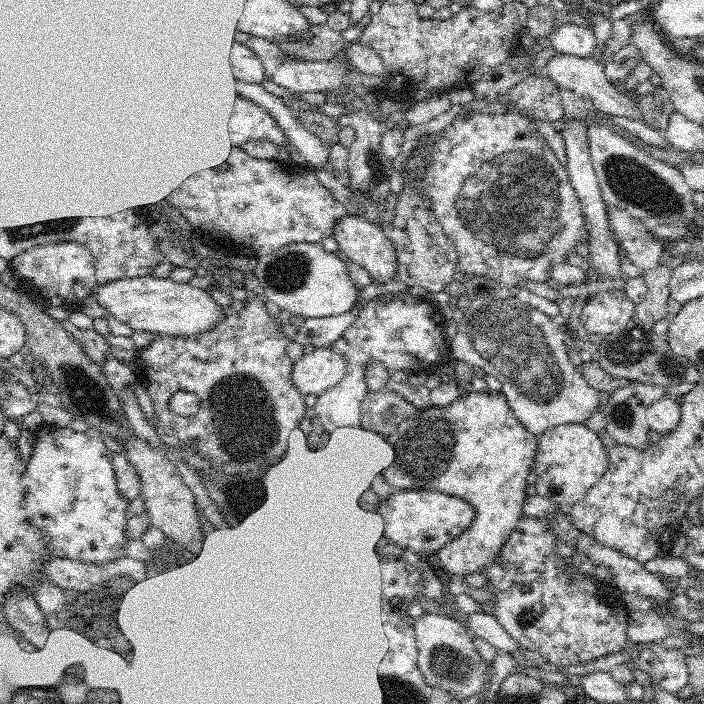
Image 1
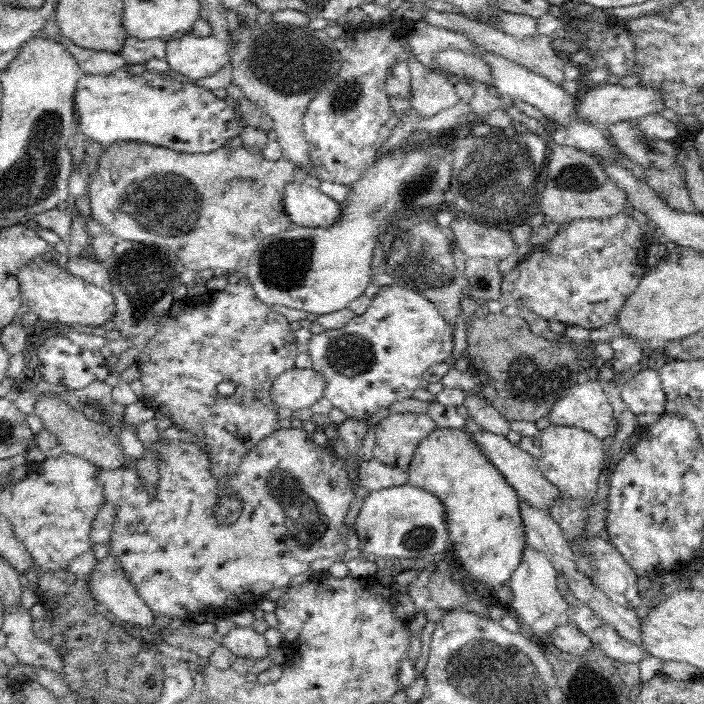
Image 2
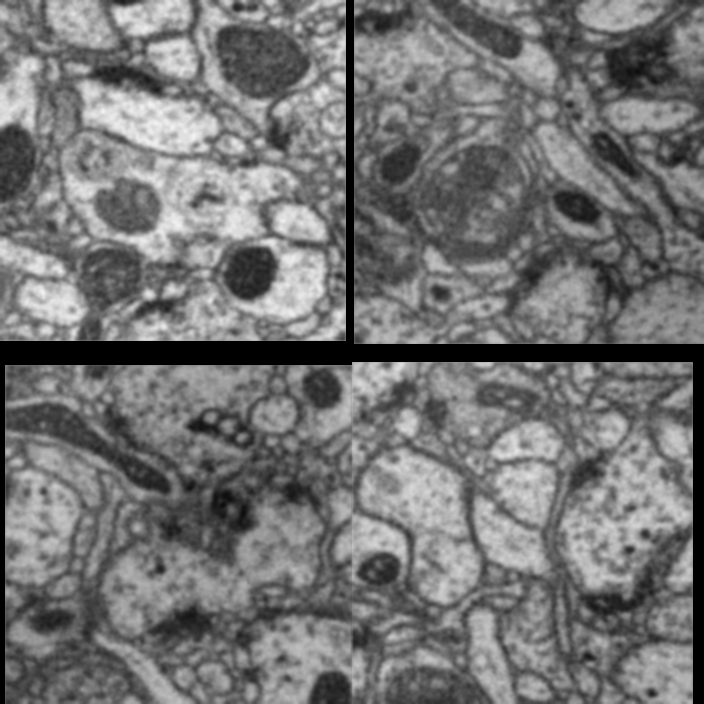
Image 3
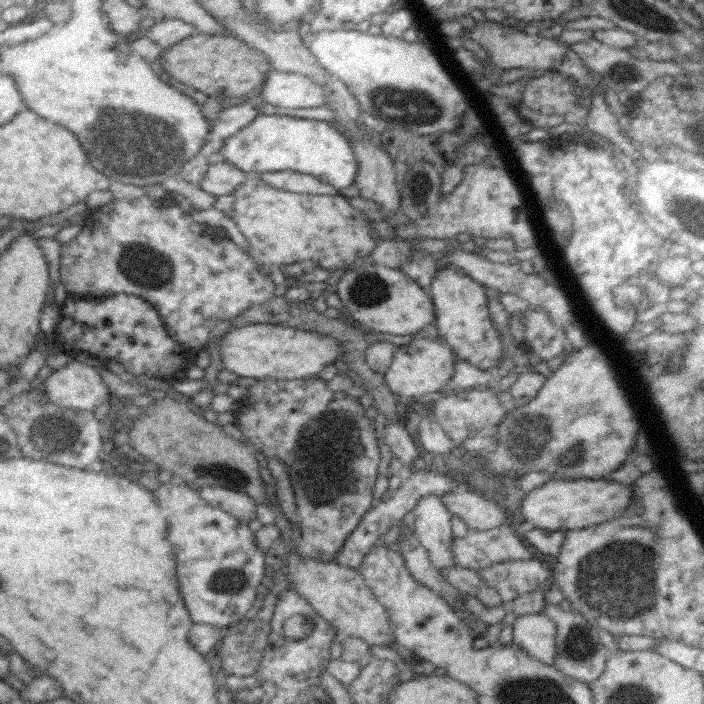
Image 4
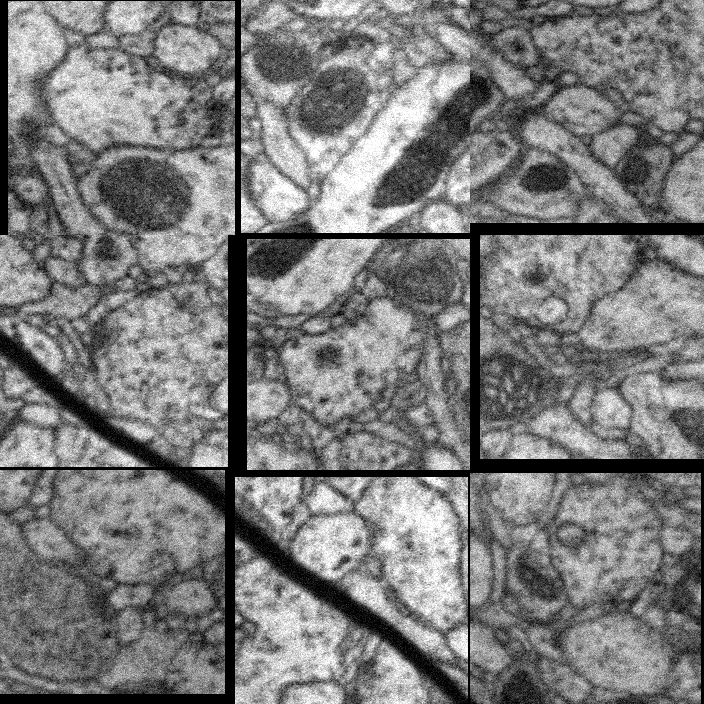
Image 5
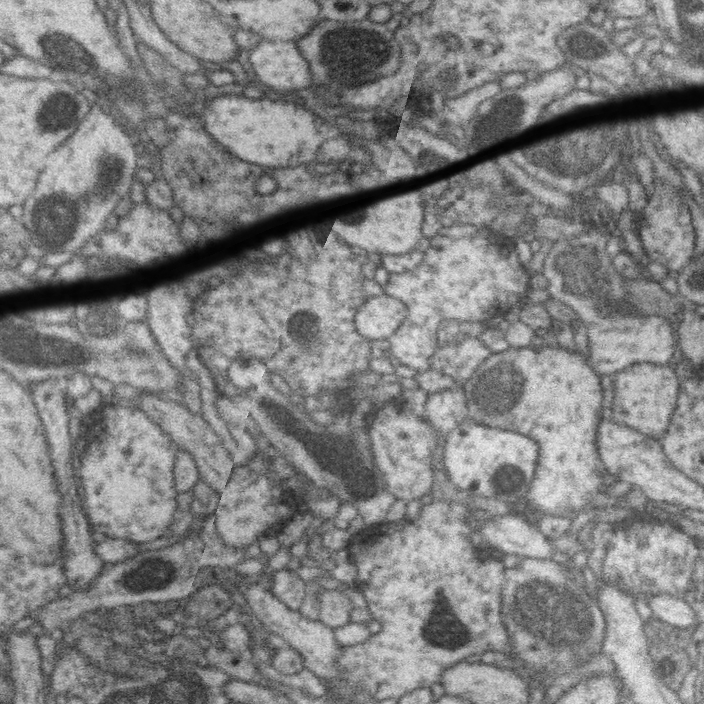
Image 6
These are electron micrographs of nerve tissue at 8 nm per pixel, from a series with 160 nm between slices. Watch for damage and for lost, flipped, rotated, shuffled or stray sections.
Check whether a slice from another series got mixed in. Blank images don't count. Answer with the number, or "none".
none

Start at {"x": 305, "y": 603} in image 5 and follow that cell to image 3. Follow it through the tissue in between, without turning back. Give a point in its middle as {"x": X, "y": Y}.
{"x": 321, "y": 678}

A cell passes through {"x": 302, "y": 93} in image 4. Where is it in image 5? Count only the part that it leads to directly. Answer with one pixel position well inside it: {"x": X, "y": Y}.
{"x": 183, "y": 49}

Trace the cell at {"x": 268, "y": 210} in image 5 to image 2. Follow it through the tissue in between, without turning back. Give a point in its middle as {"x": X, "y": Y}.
{"x": 306, "y": 206}

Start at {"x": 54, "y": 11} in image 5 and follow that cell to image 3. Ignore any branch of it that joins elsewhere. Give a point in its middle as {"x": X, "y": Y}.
{"x": 78, "y": 17}

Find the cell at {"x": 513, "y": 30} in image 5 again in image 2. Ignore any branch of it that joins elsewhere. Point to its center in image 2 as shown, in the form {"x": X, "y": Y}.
{"x": 536, "y": 54}

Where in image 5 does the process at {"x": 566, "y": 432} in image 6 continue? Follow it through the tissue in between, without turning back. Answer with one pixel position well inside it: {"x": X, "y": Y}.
{"x": 418, "y": 537}

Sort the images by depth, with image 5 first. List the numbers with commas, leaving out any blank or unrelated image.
5, 2, 3, 6, 1, 4

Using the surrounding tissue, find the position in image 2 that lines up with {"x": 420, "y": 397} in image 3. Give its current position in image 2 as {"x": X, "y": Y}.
{"x": 469, "y": 366}

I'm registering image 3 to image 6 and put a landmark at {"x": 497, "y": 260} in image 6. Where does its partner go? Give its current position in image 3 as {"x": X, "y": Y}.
{"x": 404, "y": 330}

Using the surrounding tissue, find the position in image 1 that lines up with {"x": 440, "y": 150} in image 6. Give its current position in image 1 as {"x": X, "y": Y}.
{"x": 366, "y": 178}

